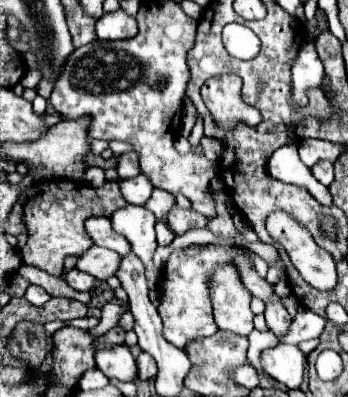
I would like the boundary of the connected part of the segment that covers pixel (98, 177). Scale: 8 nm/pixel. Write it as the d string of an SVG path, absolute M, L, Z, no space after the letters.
M88 168L84 172L82 182L88 182L90 186L102 186L104 184L104 170L102 168Z

